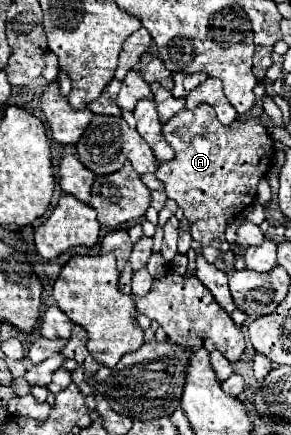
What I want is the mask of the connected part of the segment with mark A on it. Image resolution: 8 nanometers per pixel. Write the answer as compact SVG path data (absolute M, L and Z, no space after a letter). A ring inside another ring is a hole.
M201 103L197 109L181 109L163 125L163 137L173 147L175 157L171 161L163 161L157 167L157 179L165 183L165 193L169 199L177 201L177 205L185 211L185 217L191 223L193 241L201 243L203 247L215 247L219 251L229 251L229 243L225 241L225 225L229 219L243 213L245 207L255 203L257 183L261 177L267 175L269 165L273 161L273 139L269 137L267 129L259 125L259 119L243 119L233 121L231 125L221 125L215 117L213 107Z

